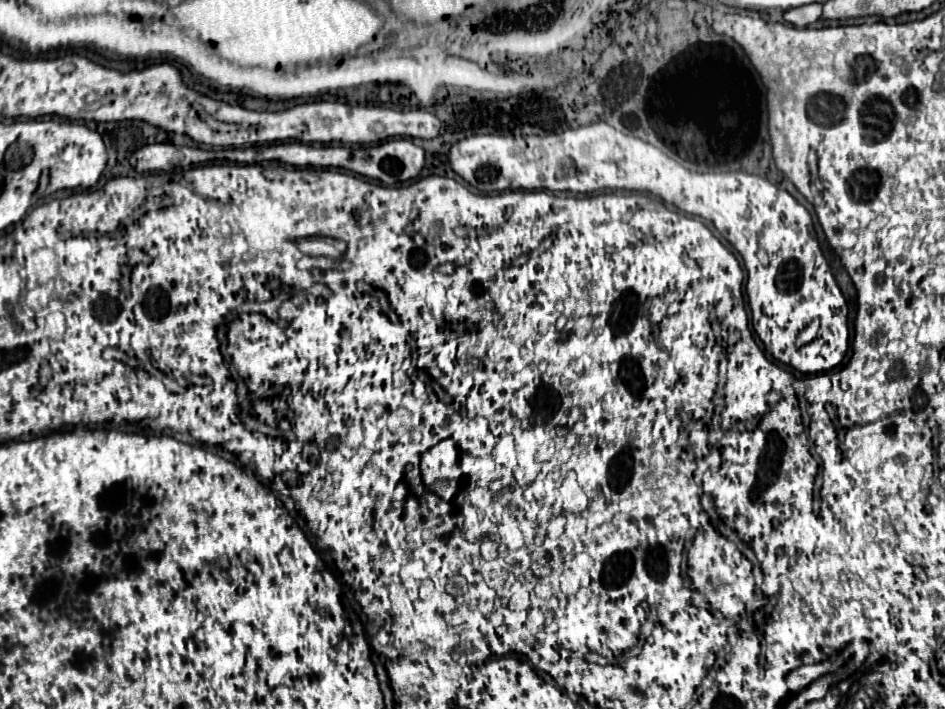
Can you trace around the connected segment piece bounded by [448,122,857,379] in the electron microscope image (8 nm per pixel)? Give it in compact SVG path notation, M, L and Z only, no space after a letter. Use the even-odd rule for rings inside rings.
M606 122L580 126L576 130L566 130L562 134L526 136L526 140L522 136L520 138L494 136L494 134L470 136L456 142L450 148L448 164L462 180L466 180L484 194L504 192L504 190L550 190L550 192L574 192L574 194L590 194L604 188L634 190L634 192L650 192L688 214L700 216L704 220L712 220L716 230L744 258L744 266L748 270L746 294L752 310L752 326L758 338L764 342L766 350L776 360L773 357L766 358L797 379L806 379L808 374L832 370L834 366L837 367L832 372L843 368L842 358L846 356L848 350L848 328L851 340L854 338L856 307L854 305L852 308L849 303L848 313L846 300L830 272L830 266L826 258L822 258L822 250L818 246L818 238L812 228L812 218L808 210L802 204L798 204L786 190L780 190L766 178L746 172L692 174L690 170L686 170L684 166L662 154L652 144L626 136L614 130L612 126L608 126Z

